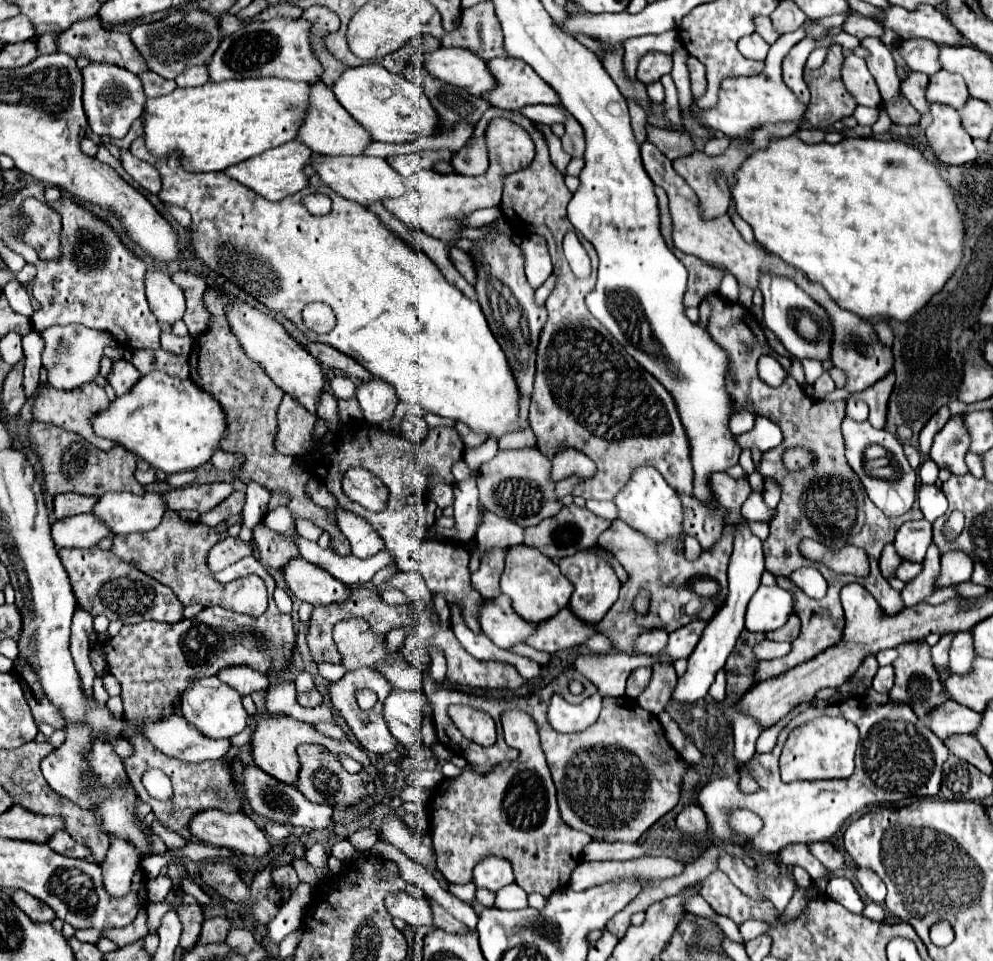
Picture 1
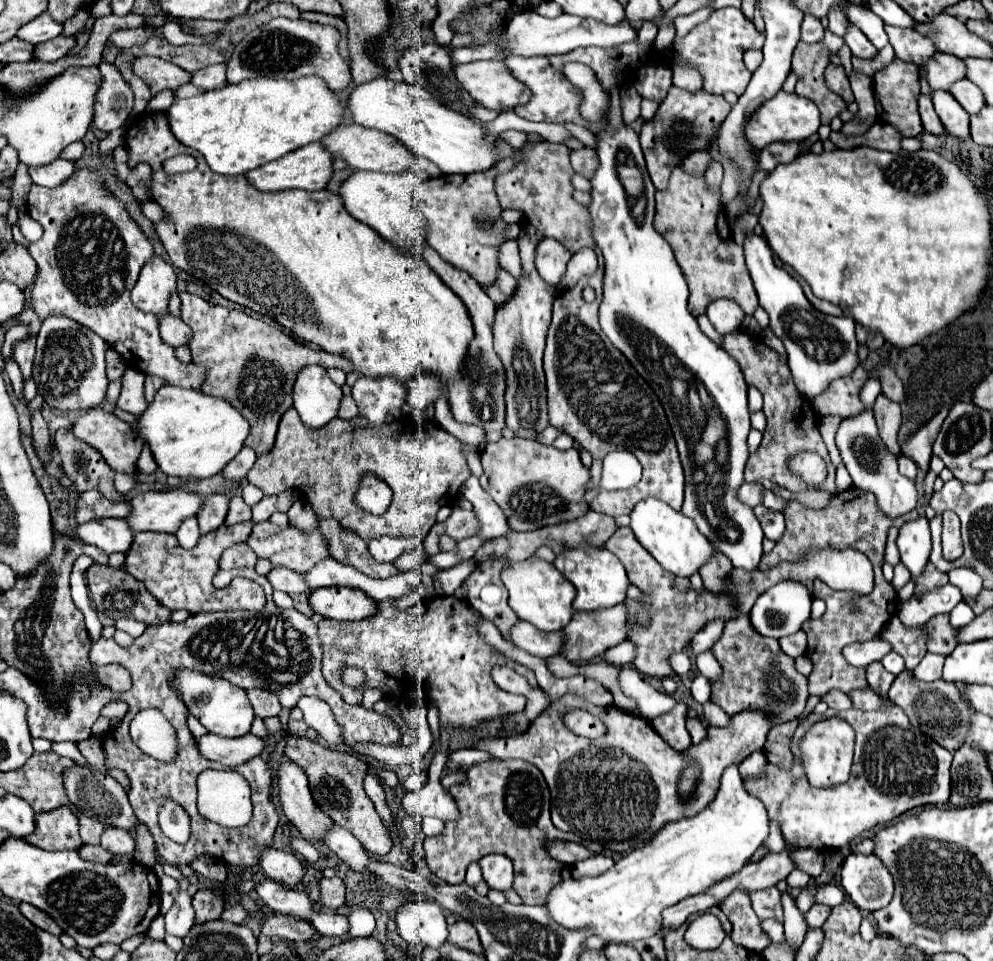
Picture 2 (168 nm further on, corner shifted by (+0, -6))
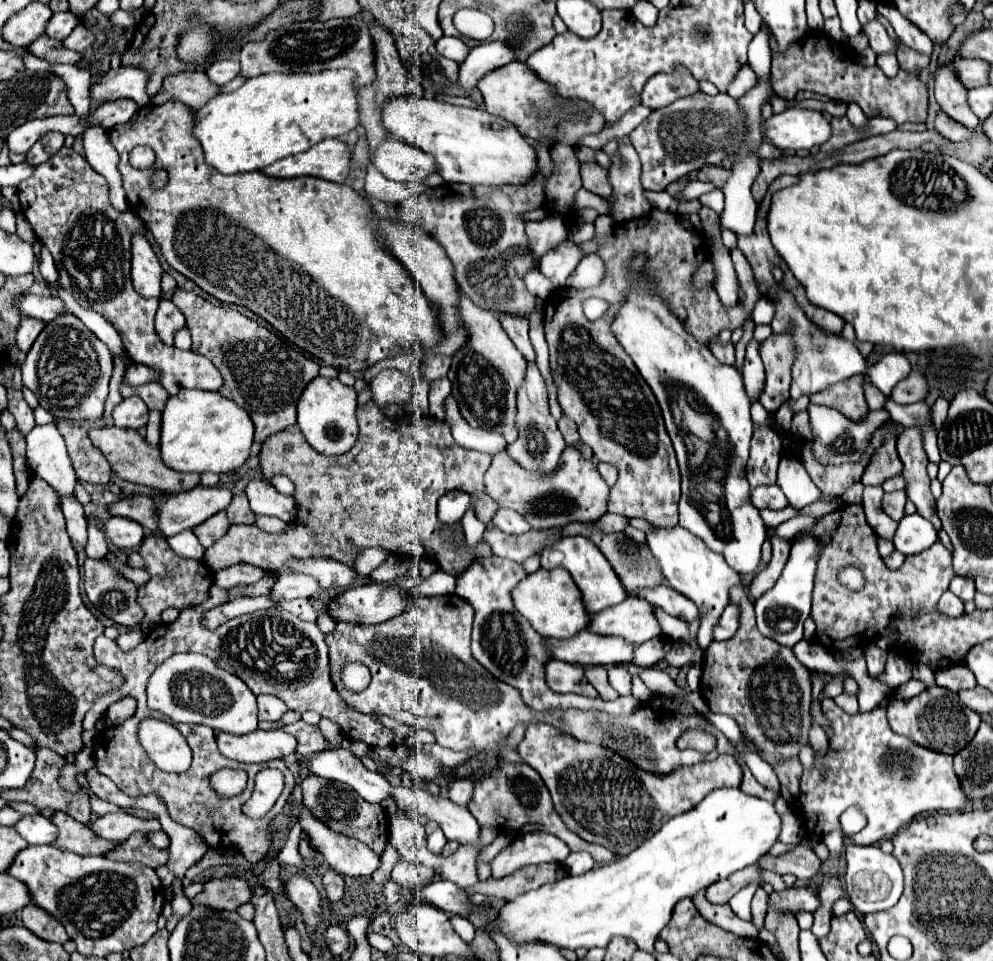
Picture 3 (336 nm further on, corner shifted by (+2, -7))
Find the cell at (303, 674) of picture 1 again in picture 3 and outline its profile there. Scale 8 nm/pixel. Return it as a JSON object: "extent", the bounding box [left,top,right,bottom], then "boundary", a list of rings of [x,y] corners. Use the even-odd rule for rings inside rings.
{"extent":[319,719,343,749],"boundary":[[[321,719],[319,721],[319,729],[321,729],[321,733],[323,733],[323,737],[325,739],[329,739],[329,749],[333,749],[333,747],[339,747],[341,745],[341,741],[343,741],[343,733],[341,733],[341,727],[337,727],[331,719]]]}

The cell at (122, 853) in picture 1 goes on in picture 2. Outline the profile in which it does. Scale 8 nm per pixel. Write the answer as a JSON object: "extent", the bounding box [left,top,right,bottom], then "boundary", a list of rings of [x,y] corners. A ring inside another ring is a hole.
{"extent":[101,826,135,858],"boundary":[[[109,826],[109,828],[105,828],[105,832],[101,836],[101,846],[123,858],[135,850],[135,840],[127,830]]]}

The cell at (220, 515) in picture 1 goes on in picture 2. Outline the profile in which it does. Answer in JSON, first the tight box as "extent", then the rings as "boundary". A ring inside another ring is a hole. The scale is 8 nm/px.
{"extent":[225,496,251,524],"boundary":[[[241,496],[231,498],[229,514],[227,514],[225,524],[241,524],[241,522],[247,522],[247,520],[251,520],[251,508],[243,502]]]}

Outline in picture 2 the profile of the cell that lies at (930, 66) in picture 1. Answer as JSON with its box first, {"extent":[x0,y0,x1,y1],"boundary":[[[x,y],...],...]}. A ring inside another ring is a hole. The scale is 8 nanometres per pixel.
{"extent":[925,52,967,90],"boundary":[[[937,52],[927,64],[925,64],[925,70],[927,70],[927,82],[931,84],[933,90],[947,90],[951,84],[955,84],[955,80],[963,80],[965,78],[965,70],[967,66],[963,64],[961,58],[957,56],[951,56],[951,54],[943,54],[943,52]]]}

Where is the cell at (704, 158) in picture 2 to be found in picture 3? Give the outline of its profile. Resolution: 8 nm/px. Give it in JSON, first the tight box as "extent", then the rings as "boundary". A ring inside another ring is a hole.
{"extent":[697,165,725,187],"boundary":[[[705,165],[697,171],[699,181],[711,181],[717,187],[721,187],[721,181],[725,181],[725,169],[719,165]]]}

